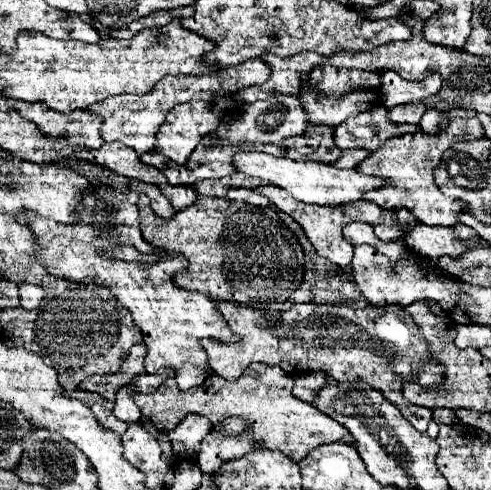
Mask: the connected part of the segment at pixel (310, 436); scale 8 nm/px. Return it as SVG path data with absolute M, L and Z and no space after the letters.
M251 363L245 369L245 373L241 375L241 379L237 379L237 381L221 379L215 373L211 375L211 379L213 379L211 387L197 386L187 391L180 391L175 379L169 378L155 393L135 395L135 403L139 405L141 413L147 419L151 419L151 423L157 427L159 433L173 431L177 427L177 423L183 417L187 417L189 413L205 415L215 427L217 427L217 423L223 423L223 419L233 417L233 415L247 419L248 428L245 435L225 440L214 440L212 434L206 436L201 443L196 460L203 473L213 473L213 471L217 471L217 467L221 467L221 463L242 457L253 450L256 445L252 442L252 438L261 439L265 449L277 449L283 455L287 455L289 459L293 459L295 463L305 459L311 449L325 445L325 443L343 441L343 443L355 445L353 435L343 425L339 425L335 419L331 419L317 407L293 397L293 393L291 393L293 377L285 371L281 371L281 367Z

